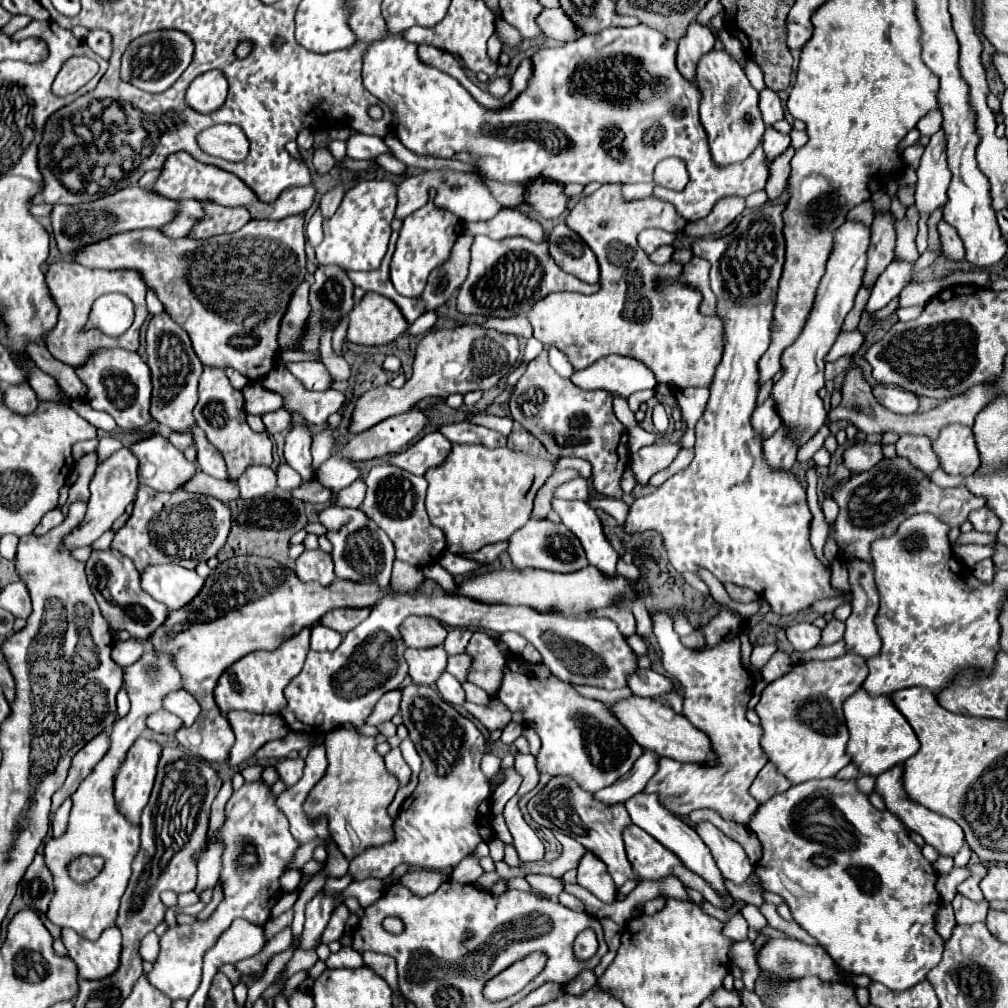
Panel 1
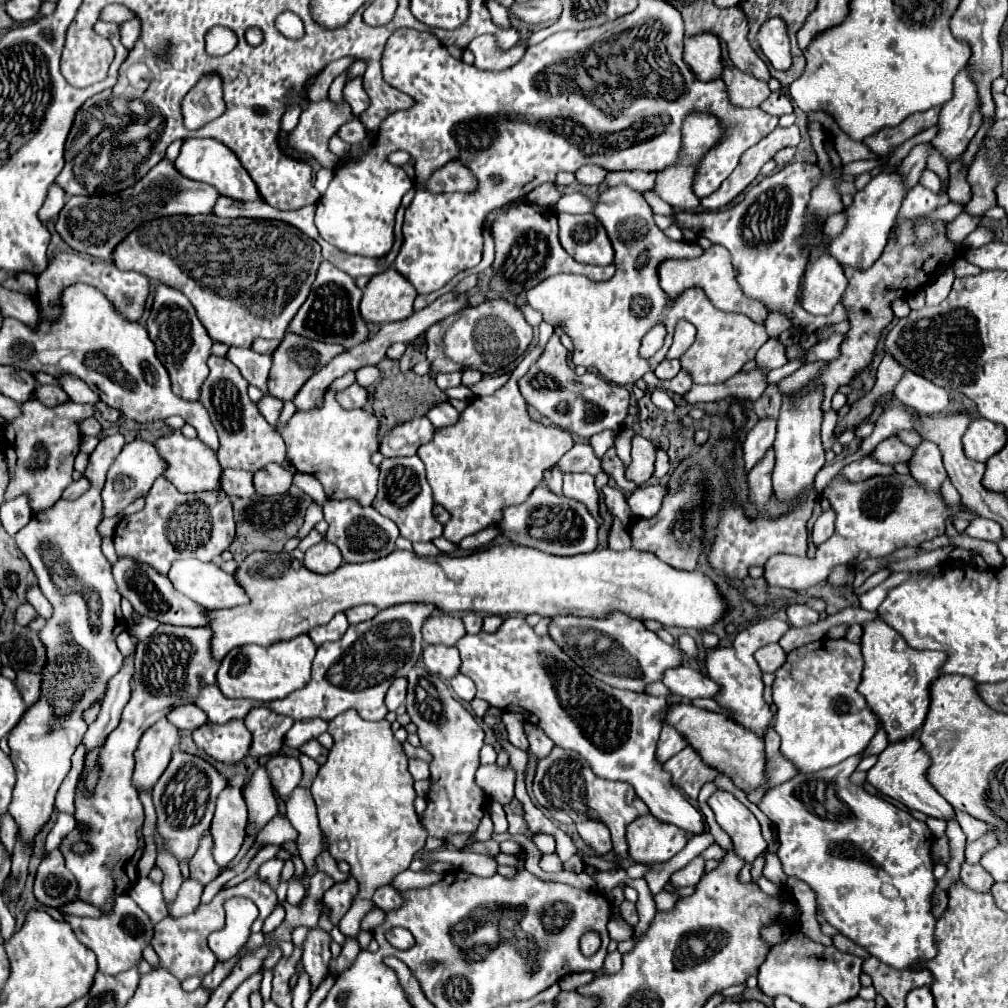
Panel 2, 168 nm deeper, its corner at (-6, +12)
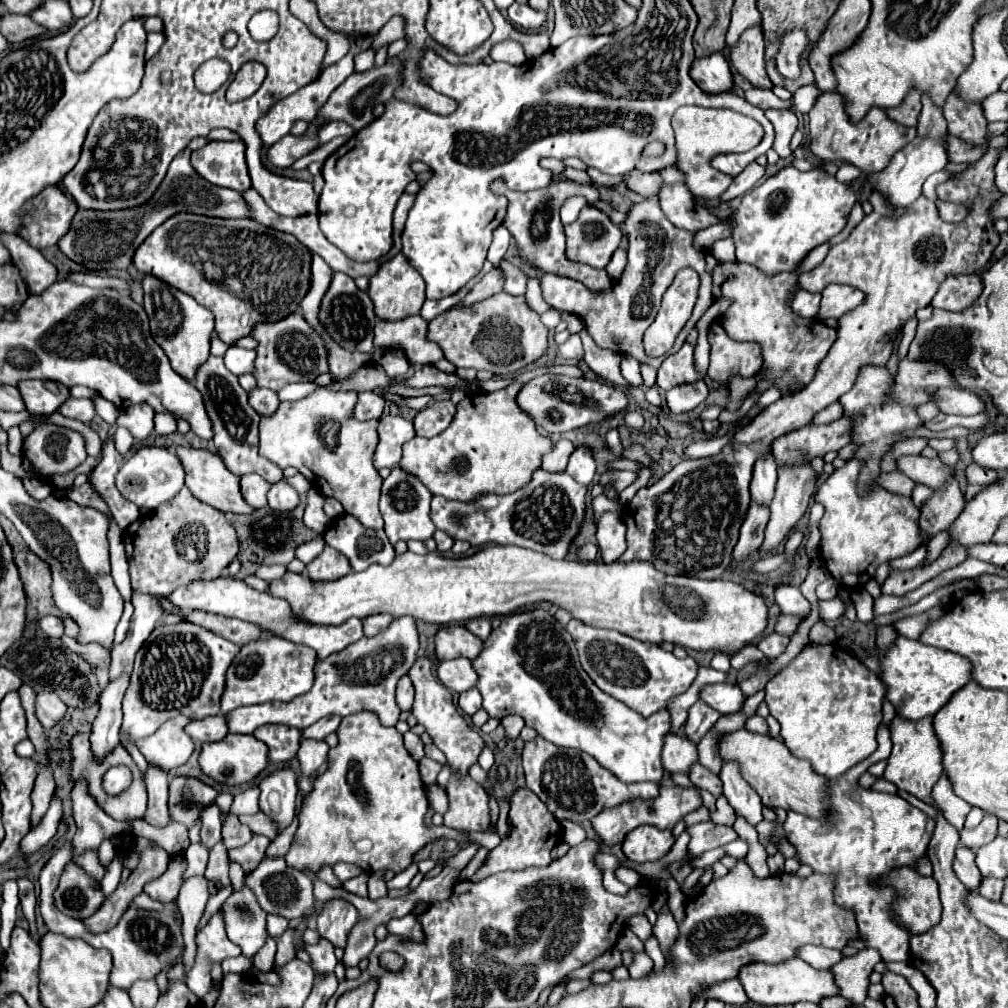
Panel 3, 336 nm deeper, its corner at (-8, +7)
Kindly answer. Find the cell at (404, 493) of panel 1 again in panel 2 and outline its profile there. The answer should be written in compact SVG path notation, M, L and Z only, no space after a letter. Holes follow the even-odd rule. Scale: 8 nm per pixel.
M396 457L396 459L384 459L380 465L380 481L378 481L378 495L372 505L380 515L390 517L398 529L400 535L416 541L432 541L442 535L442 525L432 515L432 489L426 481L426 469L420 457Z

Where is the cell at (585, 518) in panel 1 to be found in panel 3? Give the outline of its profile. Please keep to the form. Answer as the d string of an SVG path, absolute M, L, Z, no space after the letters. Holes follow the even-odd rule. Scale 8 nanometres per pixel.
M580 446L572 452L570 456L570 462L568 462L568 470L566 470L576 482L584 484L584 486L590 486L592 480L594 480L594 474L596 474L596 464L594 464L594 458L590 454L588 448Z

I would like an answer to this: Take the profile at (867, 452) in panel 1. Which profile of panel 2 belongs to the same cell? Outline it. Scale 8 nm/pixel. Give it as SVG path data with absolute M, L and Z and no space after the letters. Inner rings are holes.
M896 435L888 437L886 441L882 441L872 457L884 465L896 465L896 463L906 463L908 465L908 457L912 457L912 447L904 445Z

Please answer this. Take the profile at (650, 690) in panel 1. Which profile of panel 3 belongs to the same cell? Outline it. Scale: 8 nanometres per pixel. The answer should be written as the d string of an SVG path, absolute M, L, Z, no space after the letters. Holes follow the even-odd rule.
M706 684L700 690L700 700L720 714L734 714L744 704L744 694L736 684Z

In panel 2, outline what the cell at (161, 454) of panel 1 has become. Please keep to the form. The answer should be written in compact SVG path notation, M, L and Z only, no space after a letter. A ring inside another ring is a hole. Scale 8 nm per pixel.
M174 431L170 437L156 441L158 453L170 463L164 477L176 485L180 493L200 493L200 491L220 491L222 467L218 463L216 451L208 449L200 439L186 439L180 431Z

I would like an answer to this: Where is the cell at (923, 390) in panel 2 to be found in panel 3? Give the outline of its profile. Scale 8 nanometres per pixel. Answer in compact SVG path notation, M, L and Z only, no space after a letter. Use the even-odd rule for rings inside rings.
M940 388L932 396L934 404L942 414L960 414L960 416L972 416L980 414L984 410L982 400L962 388Z

